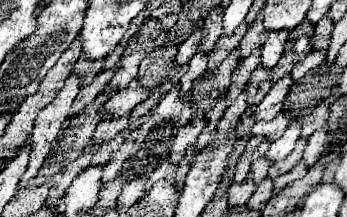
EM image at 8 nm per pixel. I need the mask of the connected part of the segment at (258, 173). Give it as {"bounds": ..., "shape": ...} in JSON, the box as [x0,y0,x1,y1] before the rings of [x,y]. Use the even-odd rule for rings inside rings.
{"bounds":[250,140,272,184],"shape":[[[264,140],[264,142],[260,144],[260,148],[256,150],[256,154],[254,154],[254,162],[252,162],[250,176],[252,176],[252,180],[254,180],[256,184],[260,184],[260,182],[268,176],[268,168],[270,168],[270,164],[272,164],[272,162],[266,158],[268,146],[270,146],[270,142]]]}

